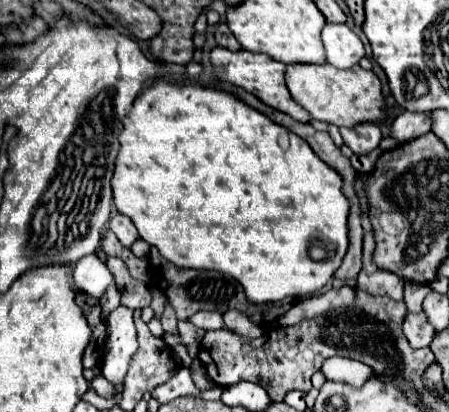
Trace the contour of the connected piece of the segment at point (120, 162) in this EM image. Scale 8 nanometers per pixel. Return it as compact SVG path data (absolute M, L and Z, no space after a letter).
M163 78L155 80L150 89L146 89L140 97L136 97L132 109L128 111L124 121L124 131L120 137L116 169L112 177L116 209L134 221L140 237L150 245L158 247L164 259L172 261L176 267L226 273L244 287L248 301L256 305L284 301L286 297L304 299L314 295L316 291L322 291L326 283L332 281L332 275L340 267L348 249L350 201L342 193L342 185L344 185L342 175L330 165L322 163L322 159L310 149L310 145L306 145L306 141L290 133L286 127L270 121L266 115L258 113L256 109L250 109L246 103L238 101L236 97L230 97L228 93L218 93L216 89L198 89L198 83L186 87L172 85L172 82L167 82Z

